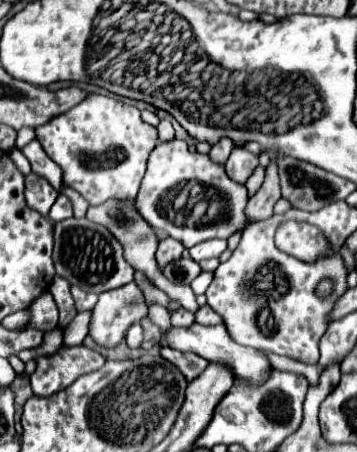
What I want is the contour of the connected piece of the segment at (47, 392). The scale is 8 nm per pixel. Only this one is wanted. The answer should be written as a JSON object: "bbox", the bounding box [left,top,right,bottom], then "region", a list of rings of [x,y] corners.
{"bbox":[31,346,105,396],"region":[[[61,346],[53,356],[37,358],[37,368],[31,374],[31,388],[37,396],[51,396],[79,376],[99,370],[105,364],[105,356],[85,346]]]}

